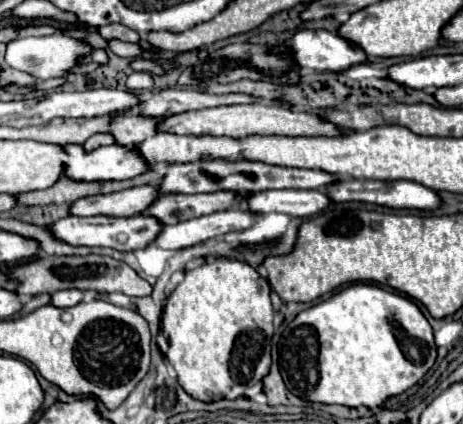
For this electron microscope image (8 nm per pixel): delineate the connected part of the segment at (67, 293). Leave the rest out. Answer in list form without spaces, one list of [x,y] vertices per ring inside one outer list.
[[[59,290],[55,294],[51,294],[51,304],[57,308],[69,308],[75,306],[83,300],[83,292],[81,290]]]

